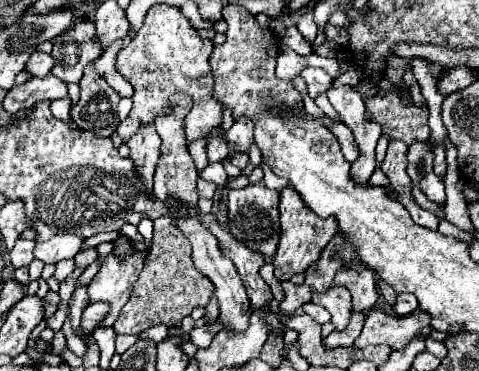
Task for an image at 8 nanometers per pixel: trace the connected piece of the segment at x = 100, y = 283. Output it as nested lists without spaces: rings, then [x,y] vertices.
[[[136,251],[132,255],[126,255],[124,259],[110,253],[104,261],[100,271],[96,273],[96,277],[92,279],[88,293],[90,293],[90,301],[108,301],[110,303],[110,315],[104,319],[104,323],[108,321],[108,325],[112,327],[116,317],[120,315],[120,309],[126,305],[132,285],[136,283],[142,267],[144,267],[144,259],[146,259],[146,251]]]

